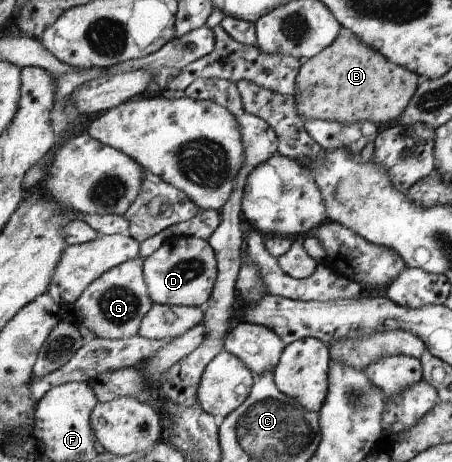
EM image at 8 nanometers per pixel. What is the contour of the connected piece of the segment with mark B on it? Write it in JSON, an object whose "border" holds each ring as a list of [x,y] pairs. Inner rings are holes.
{"border":[[[342,27],[331,47],[303,62],[297,76],[297,113],[305,121],[324,119],[345,125],[372,121],[387,127],[399,122],[407,111],[421,80],[418,73],[391,63],[381,51],[365,45],[355,33]]]}

